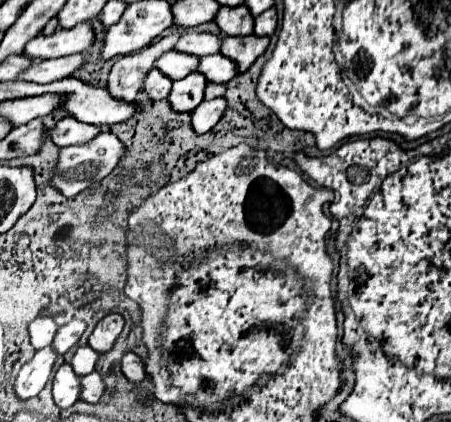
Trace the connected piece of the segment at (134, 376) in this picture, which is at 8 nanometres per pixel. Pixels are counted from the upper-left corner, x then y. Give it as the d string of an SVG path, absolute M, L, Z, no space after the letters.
M128 353L122 359L122 373L126 375L128 381L132 383L140 383L140 381L148 381L148 375L144 371L144 361L136 355L136 353Z

